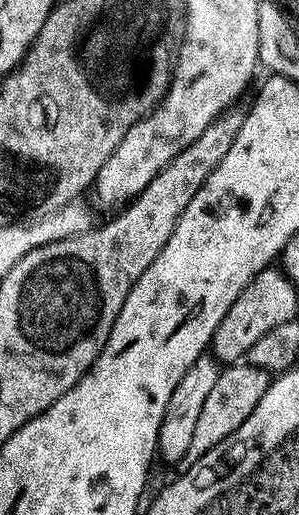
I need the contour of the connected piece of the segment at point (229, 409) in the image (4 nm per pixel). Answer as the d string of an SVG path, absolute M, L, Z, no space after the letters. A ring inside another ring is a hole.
M238 362L234 365L228 365L222 369L222 372L215 380L214 388L210 391L206 401L203 402L203 409L198 417L198 423L194 427L194 433L190 441L190 449L184 454L180 462L175 465L178 475L191 470L207 450L213 449L221 441L234 433L250 417L252 410L259 404L259 399L269 389L271 383L271 374L261 367L255 367L248 362Z

